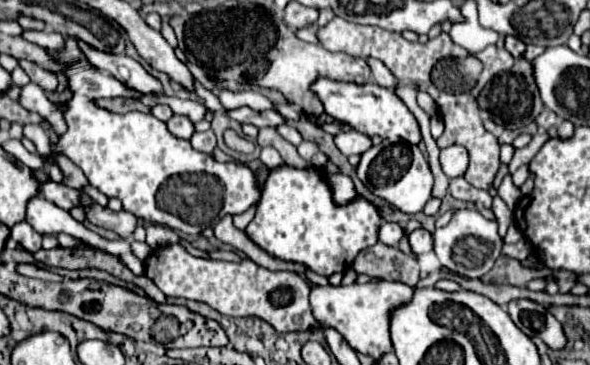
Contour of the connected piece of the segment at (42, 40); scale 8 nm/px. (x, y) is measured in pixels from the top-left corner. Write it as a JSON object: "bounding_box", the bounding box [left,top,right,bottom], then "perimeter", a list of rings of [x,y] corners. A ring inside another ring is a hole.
{"bounding_box":[21,30,63,52],"perimeter":[[[23,30],[21,36],[49,52],[59,52],[63,48],[63,36],[53,30],[41,30],[41,32],[39,30]]]}

